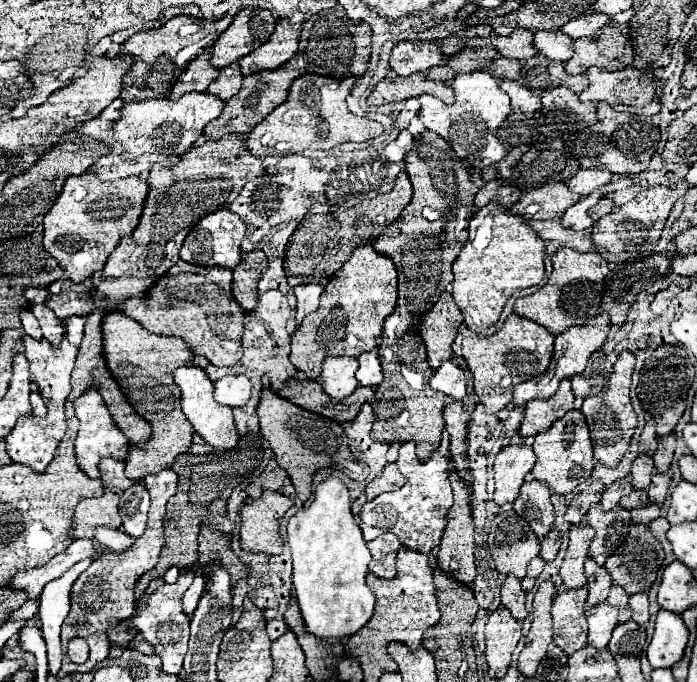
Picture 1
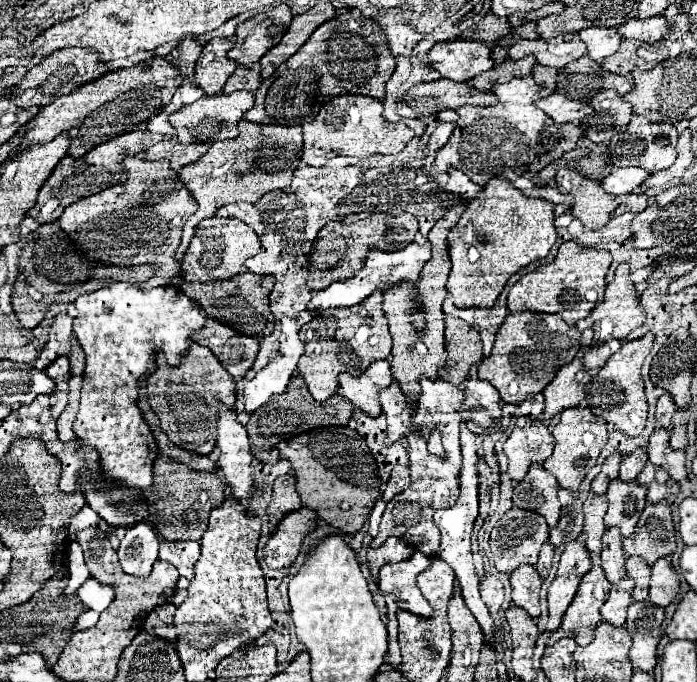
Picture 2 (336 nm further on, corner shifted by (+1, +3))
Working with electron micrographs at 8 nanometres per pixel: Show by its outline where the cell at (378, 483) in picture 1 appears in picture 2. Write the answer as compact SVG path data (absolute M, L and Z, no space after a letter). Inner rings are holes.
M394 466L392 468L392 476L388 480L388 486L386 486L384 494L382 494L382 500L390 502L396 494L404 492L408 488L408 484L410 484L410 470L408 470L408 466Z

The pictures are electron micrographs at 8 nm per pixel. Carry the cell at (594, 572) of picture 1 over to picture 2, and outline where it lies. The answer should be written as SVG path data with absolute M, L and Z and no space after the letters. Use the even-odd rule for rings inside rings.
M608 528L602 536L604 548L600 554L600 566L606 572L610 584L618 584L626 576L626 554L622 550L622 534L620 528Z

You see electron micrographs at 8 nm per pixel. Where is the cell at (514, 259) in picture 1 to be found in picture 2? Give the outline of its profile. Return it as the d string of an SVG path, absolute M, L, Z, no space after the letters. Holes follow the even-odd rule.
M494 176L492 180L488 180L484 190L468 202L468 208L460 216L454 232L448 234L448 254L452 260L452 272L446 286L448 292L454 296L454 304L458 308L492 308L508 278L530 262L546 258L556 238L558 234L554 228L554 204L540 198L528 198L518 188L514 188L510 180Z

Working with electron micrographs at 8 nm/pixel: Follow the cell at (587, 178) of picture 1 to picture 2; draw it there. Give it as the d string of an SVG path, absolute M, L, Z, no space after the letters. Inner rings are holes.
M618 168L604 178L604 190L614 196L632 194L648 176L650 172L642 168Z

